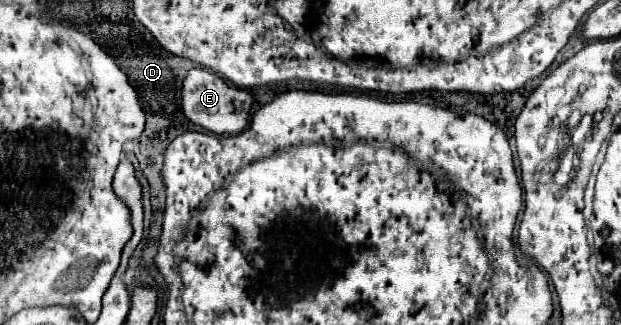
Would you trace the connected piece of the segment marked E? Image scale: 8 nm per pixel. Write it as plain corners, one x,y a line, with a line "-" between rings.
192,69
186,75
184,85
182,85
182,111
184,111
184,115
192,123
196,123
216,135
242,133
246,129
246,121
248,121
248,113
250,113
252,103
254,103
254,95
250,91
228,85
220,75
216,75
214,71
208,71
208,69

